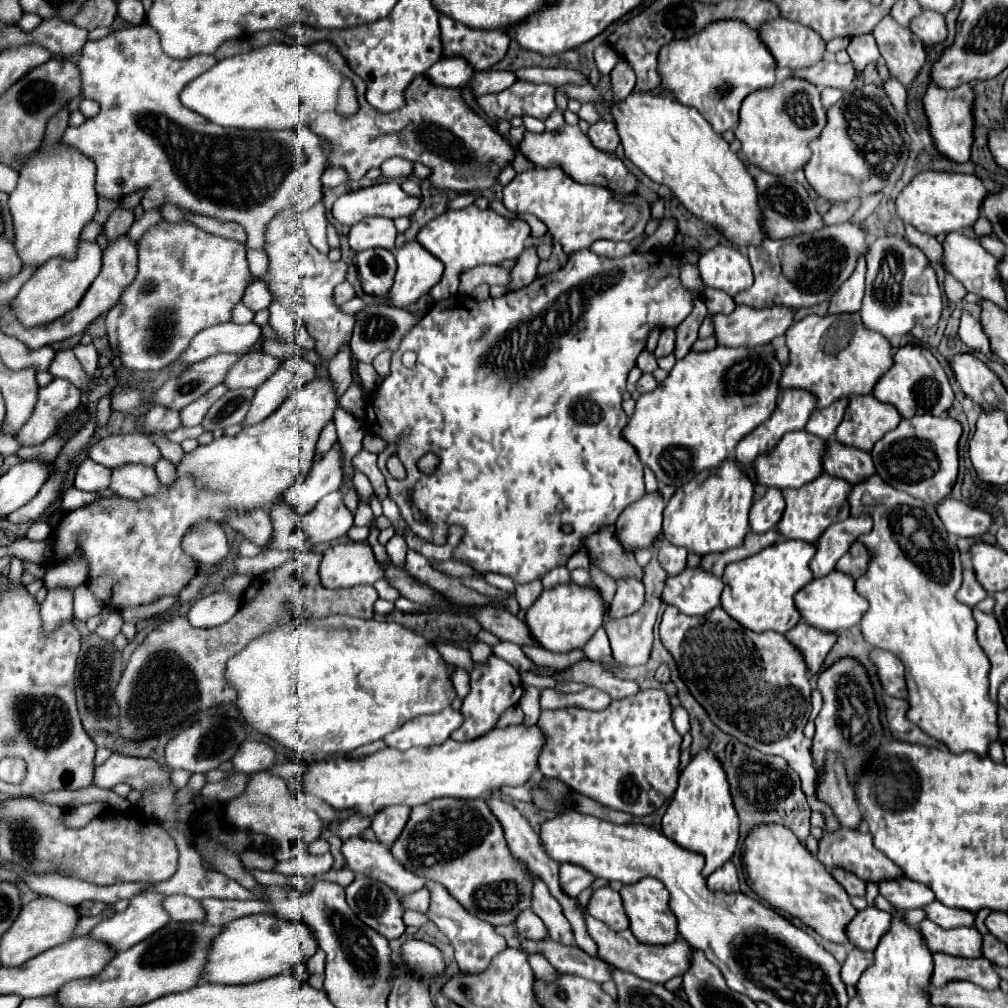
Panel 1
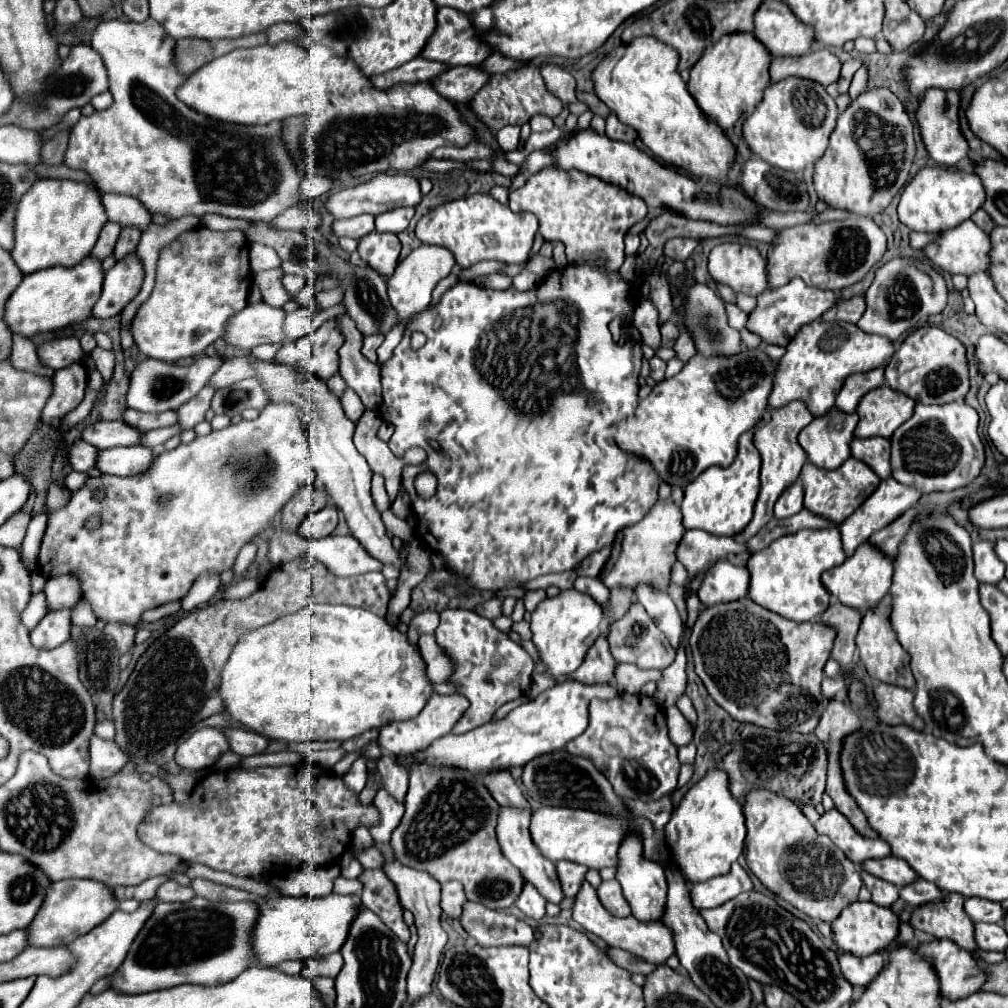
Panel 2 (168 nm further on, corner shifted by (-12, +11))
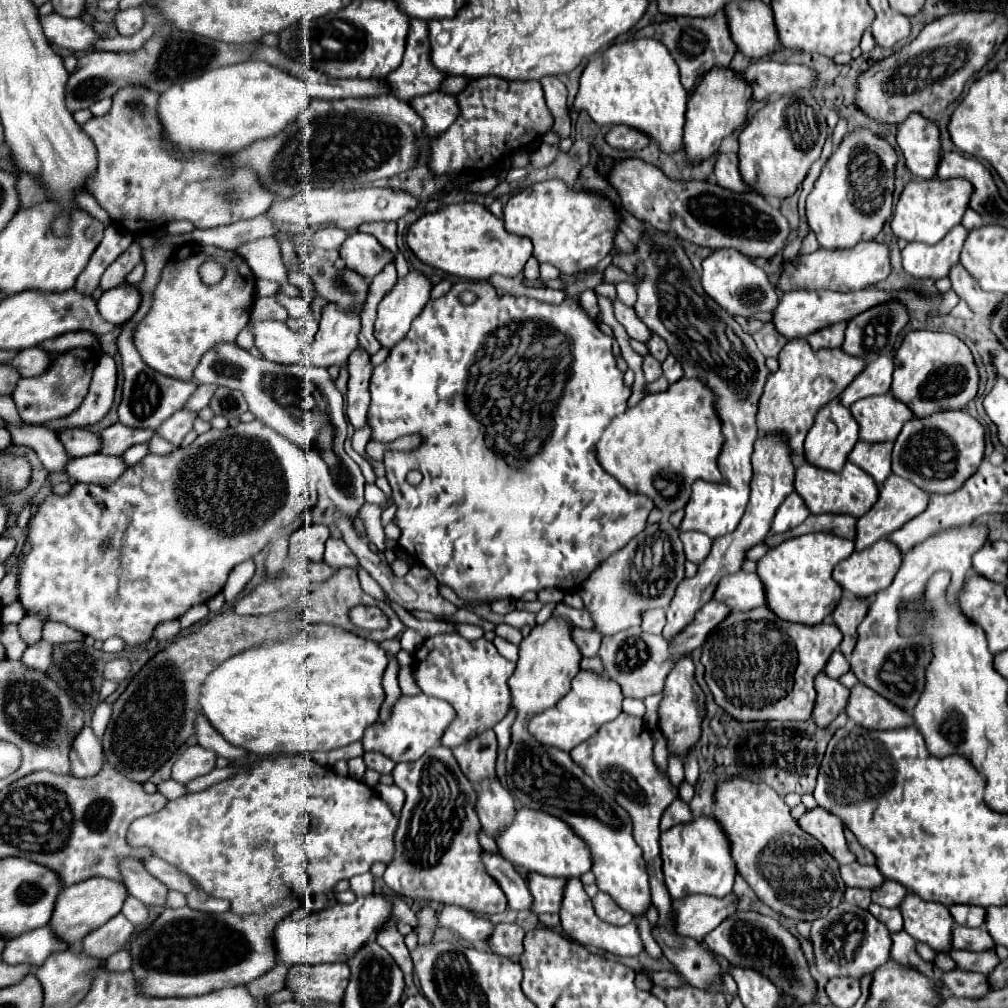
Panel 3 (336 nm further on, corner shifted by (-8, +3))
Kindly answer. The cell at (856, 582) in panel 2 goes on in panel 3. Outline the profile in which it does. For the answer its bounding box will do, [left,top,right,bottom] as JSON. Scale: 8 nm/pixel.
[832,539,902,599]

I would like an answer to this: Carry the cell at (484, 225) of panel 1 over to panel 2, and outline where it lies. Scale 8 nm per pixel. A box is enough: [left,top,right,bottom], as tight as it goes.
[416,195,538,269]

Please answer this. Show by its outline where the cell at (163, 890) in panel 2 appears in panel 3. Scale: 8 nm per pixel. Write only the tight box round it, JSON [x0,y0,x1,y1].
[120,859,168,905]

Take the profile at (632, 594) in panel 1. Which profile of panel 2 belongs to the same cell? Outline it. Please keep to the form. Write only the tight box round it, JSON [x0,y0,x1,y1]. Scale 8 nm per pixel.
[636,587,682,643]

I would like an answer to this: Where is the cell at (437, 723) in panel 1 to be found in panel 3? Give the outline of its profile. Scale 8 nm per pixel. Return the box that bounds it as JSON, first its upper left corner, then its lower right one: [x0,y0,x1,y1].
[362,693,456,763]

